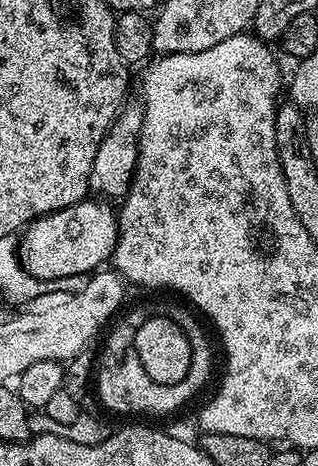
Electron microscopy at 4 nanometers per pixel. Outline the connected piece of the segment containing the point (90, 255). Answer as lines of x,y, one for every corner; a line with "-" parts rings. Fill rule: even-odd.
84,200
69,208
61,208
44,218
37,218
22,231
21,241
18,243
18,256
23,263
25,272
37,281
55,281
61,277
74,274
90,275
104,265
103,262
112,257
115,252
115,241
119,235
119,224
114,209
110,210
108,203
103,200

